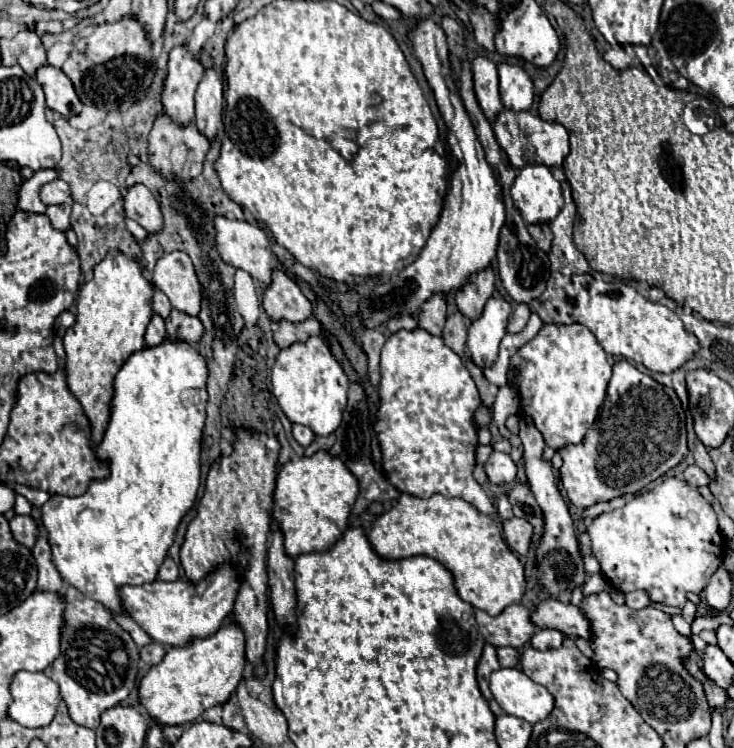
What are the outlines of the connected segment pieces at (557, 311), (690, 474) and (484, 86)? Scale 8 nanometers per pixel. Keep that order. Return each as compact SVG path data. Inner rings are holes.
M553 271L545 291L531 301L543 323L581 323L593 331L601 347L617 361L627 359L645 365L649 371L671 373L699 349L695 335L683 329L681 319L665 305L645 299L635 287L623 281L603 281L593 275L563 275Z
M689 465L685 471L683 471L683 475L685 475L685 481L691 485L691 487L701 487L701 485L709 485L709 475L703 471L703 469L699 469L697 465Z
M475 57L473 59L473 81L475 81L475 95L477 101L487 115L487 119L495 119L495 115L503 109L501 97L499 97L499 79L497 79L497 67L487 57Z

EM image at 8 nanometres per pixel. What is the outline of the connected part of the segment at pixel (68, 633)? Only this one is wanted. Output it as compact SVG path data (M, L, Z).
M69 587L65 591L65 599L67 599L67 607L65 607L67 625L63 627L63 635L61 635L61 655L43 673L59 685L61 699L67 703L67 709L69 709L69 717L77 725L95 729L99 715L105 709L127 699L127 695L133 691L135 679L137 679L139 651L137 651L131 635L119 627L119 623L111 617L111 613L101 603L93 601L91 597L87 597L85 593L81 593L75 587Z

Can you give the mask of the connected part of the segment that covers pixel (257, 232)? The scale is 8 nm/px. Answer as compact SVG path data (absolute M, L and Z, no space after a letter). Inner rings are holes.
M225 217L215 219L215 229L217 229L217 245L219 245L219 255L223 261L231 263L233 267L245 269L251 277L259 279L265 285L271 285L271 275L277 269L277 255L271 249L271 241L265 235L263 229L247 223L247 221L231 221Z

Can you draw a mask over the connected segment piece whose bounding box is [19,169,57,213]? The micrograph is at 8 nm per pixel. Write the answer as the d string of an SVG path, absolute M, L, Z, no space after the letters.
M51 169L51 171L37 171L31 179L27 179L19 189L19 209L25 213L45 213L47 205L41 201L39 191L45 183L53 181L55 177L57 177L55 169Z

